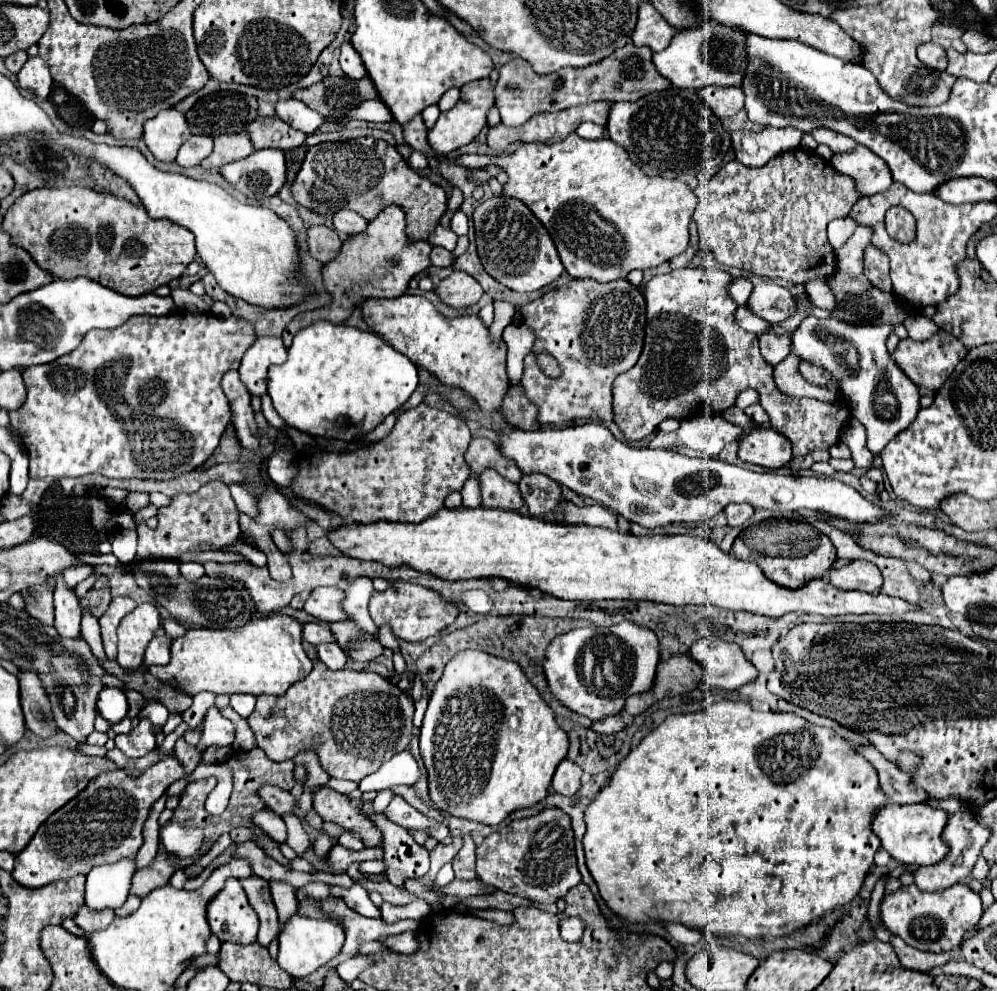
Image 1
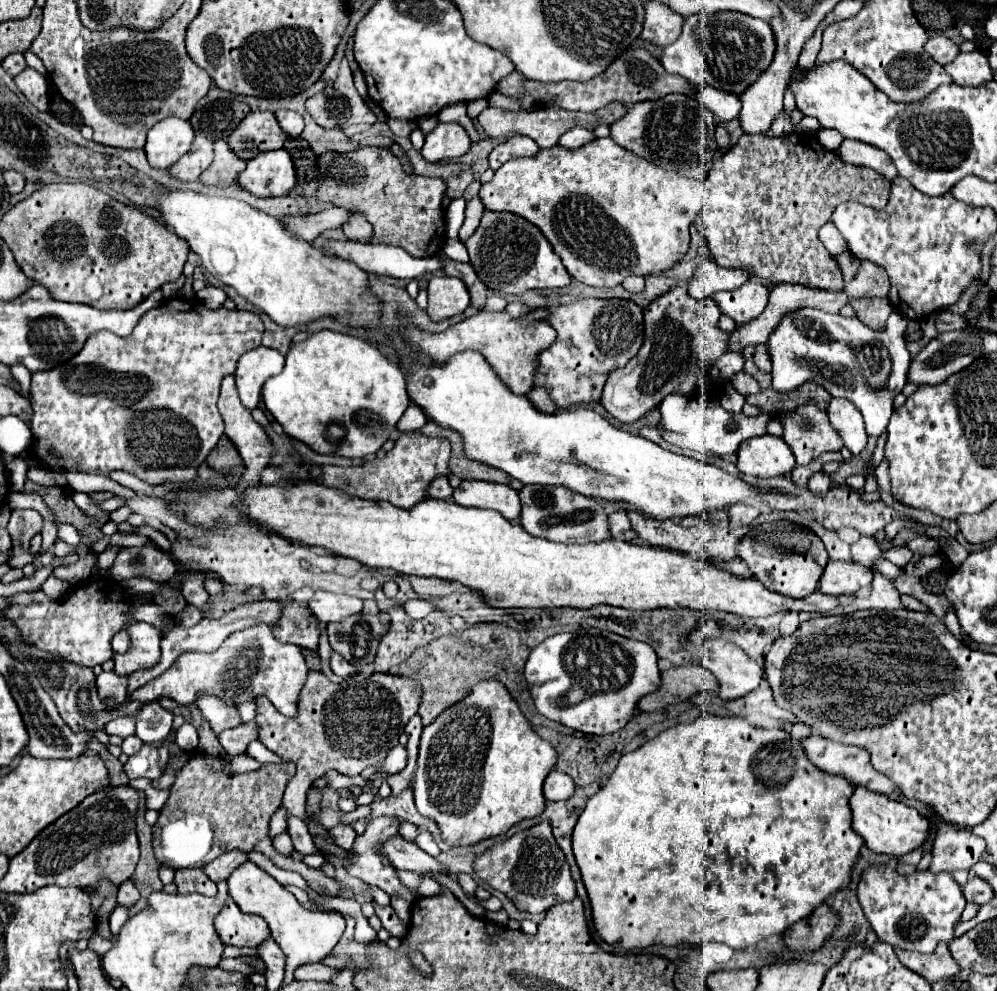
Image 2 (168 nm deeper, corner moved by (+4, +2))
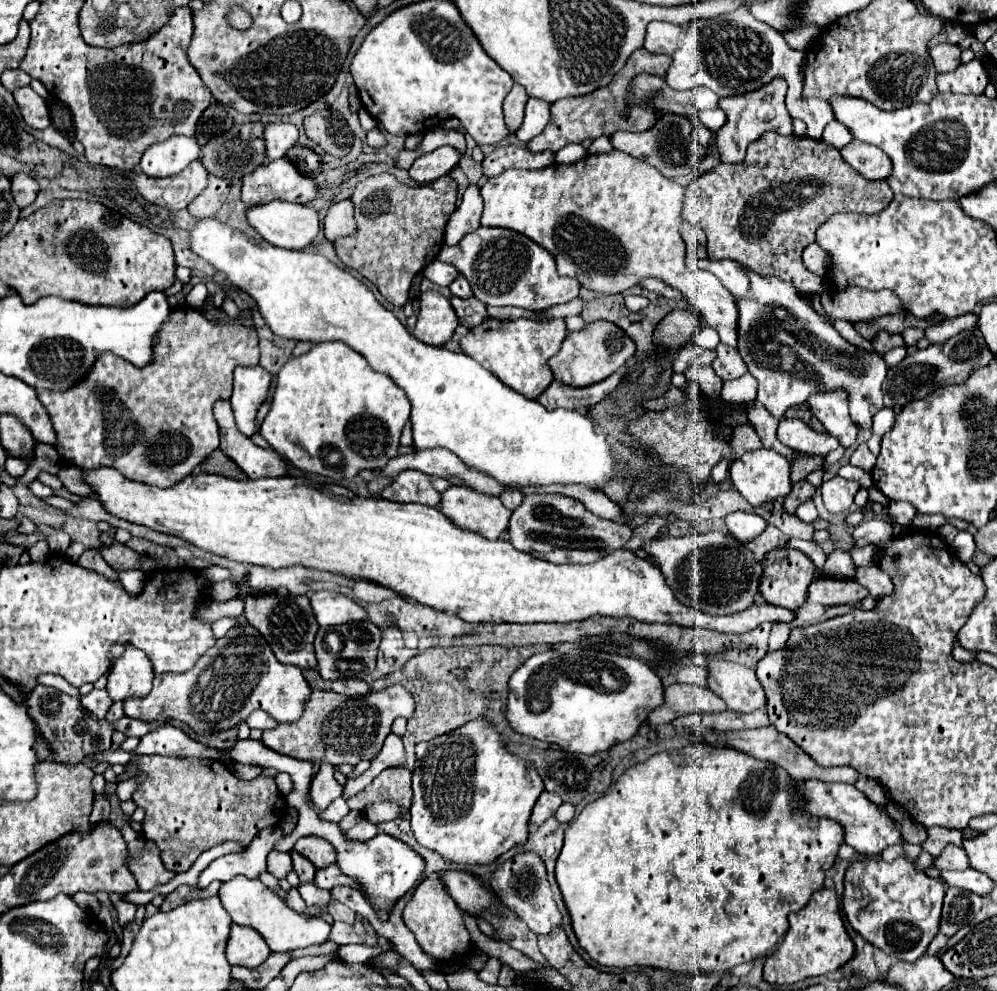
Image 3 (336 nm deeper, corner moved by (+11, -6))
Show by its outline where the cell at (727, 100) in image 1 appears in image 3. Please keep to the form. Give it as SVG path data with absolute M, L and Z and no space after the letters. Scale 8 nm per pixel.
M713 108L713 110L703 110L699 114L699 120L701 120L701 124L705 128L709 128L711 132L717 132L725 124L727 116L725 116L725 112L721 108Z

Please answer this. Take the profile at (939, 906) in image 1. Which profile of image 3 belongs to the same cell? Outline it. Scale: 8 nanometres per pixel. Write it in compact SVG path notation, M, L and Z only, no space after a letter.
M869 858L849 864L845 874L843 910L853 930L867 942L899 960L915 962L925 954L929 942L939 932L943 896L945 886L925 872L915 870L905 858L897 858L891 864Z

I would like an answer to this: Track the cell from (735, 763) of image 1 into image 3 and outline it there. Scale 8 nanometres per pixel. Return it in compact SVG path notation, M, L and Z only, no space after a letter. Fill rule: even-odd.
M699 742L699 744L691 744L683 750L673 750L673 752L659 752L655 756L651 756L649 760L641 762L641 764L635 764L631 768L627 768L615 782L615 786L609 788L607 794L603 794L601 798L597 798L595 802L587 804L583 808L583 812L569 824L569 828L565 830L565 844L563 844L563 850L559 854L559 860L557 860L557 868L555 868L555 874L557 874L557 884L561 888L561 894L565 898L565 904L569 908L569 914L571 914L571 922L573 922L573 930L577 934L577 940L579 940L579 946L585 948L589 952L589 956L599 962L601 966L611 966L611 968L629 968L629 966L653 966L653 968L667 968L667 970L673 970L673 972L689 972L689 974L703 974L703 972L725 972L725 970L731 970L735 968L737 964L743 964L747 960L753 960L757 956L763 956L763 954L769 954L785 936L787 932L787 916L791 912L797 912L801 910L807 902L809 902L809 896L817 890L817 888L823 888L823 882L825 882L825 872L829 868L835 866L835 860L837 860L837 854L839 854L839 846L845 842L845 830L841 828L841 824L829 820L829 818L815 818L811 814L807 814L801 806L791 810L791 804L797 800L797 782L783 770L783 768L777 768L777 764L769 764L769 760L757 760L745 752L739 752L735 748L729 748L729 746L713 746L713 744L707 744L707 742ZM673 756L679 756L681 762L675 762Z

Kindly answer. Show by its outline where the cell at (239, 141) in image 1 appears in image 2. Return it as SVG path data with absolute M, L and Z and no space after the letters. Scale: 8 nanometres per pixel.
M218 140L214 144L214 152L216 152L214 162L206 172L202 172L200 182L216 188L228 188L236 184L238 174L246 168L246 162L240 160L234 152L230 152L226 140Z

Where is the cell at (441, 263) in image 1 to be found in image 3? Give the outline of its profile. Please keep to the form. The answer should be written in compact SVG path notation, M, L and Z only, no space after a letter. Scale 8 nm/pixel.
M451 296L451 304L459 316L459 322L467 328L473 328L477 324L481 324L487 318L487 306L477 302L477 298L469 298L469 300L461 300L459 296Z

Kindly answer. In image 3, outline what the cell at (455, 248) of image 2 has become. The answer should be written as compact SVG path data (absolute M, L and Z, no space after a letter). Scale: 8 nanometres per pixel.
M459 274L457 280L453 280L453 284L449 286L449 290L451 290L451 294L455 294L455 296L459 296L459 298L467 298L467 296L471 296L469 282L465 280L463 274Z

